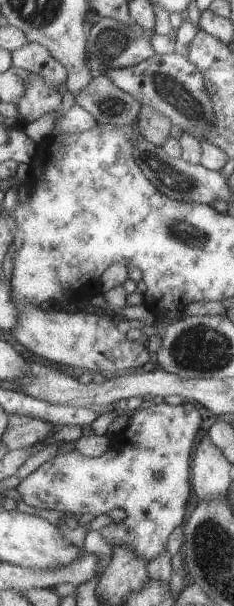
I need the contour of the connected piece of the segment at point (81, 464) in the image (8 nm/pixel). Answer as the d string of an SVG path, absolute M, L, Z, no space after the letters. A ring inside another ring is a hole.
M195 403L170 405L152 404L142 411L136 410L130 415L129 425L124 430L125 443L121 443L119 453L113 454L109 449L103 457L91 458L81 453L80 449L73 449L69 453L58 454L45 462L38 470L26 477L18 488L26 503L41 509L57 509L66 515L82 516L85 513L101 515L111 513L113 509L124 509L128 517L123 524L129 529L131 536L124 541L111 541L113 547L129 545L133 547L147 563L167 551L169 539L177 527L181 527L187 519L187 507L193 493L193 449L197 435L203 427L203 415Z

